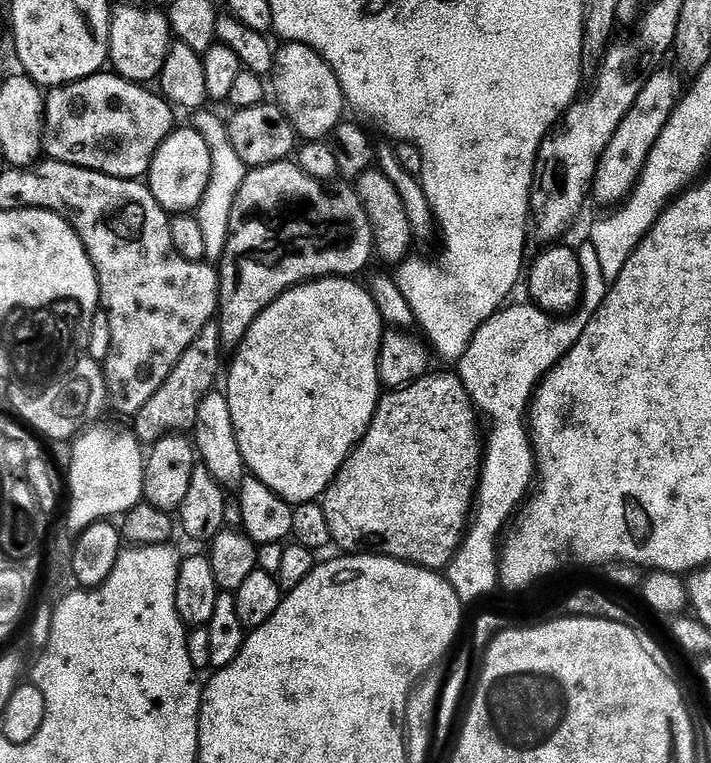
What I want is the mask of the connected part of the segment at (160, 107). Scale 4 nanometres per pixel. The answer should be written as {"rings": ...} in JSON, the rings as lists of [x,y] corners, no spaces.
{"rings":[[[119,74],[88,76],[63,88],[53,88],[46,96],[44,113],[44,152],[48,160],[73,164],[91,172],[101,172],[123,180],[140,180],[152,169],[152,159],[162,142],[177,127],[177,113],[163,95],[147,92],[147,87],[134,84]]]}

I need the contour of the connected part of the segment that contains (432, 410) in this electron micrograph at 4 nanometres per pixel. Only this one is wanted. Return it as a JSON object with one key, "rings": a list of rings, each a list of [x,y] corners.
{"rings":[[[429,374],[423,380],[417,380],[406,388],[398,388],[381,395],[376,407],[376,413],[372,416],[372,424],[369,425],[363,440],[357,448],[345,460],[343,467],[329,485],[322,497],[324,517],[330,526],[332,544],[340,547],[344,554],[368,554],[375,553],[377,556],[389,556],[392,560],[400,560],[403,564],[417,564],[420,568],[433,570],[447,569],[452,560],[456,558],[456,551],[464,542],[466,529],[470,524],[470,517],[474,512],[474,501],[478,496],[480,486],[480,473],[482,471],[482,432],[476,425],[478,409],[468,396],[464,383],[459,375],[435,376]]]}

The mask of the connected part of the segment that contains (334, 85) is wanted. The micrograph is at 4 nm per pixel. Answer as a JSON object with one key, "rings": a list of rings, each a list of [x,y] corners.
{"rings":[[[291,42],[285,43],[283,47],[274,56],[275,103],[301,141],[323,141],[327,132],[328,135],[335,133],[343,117],[340,115],[346,112],[344,92],[340,89],[334,70],[313,48]]]}

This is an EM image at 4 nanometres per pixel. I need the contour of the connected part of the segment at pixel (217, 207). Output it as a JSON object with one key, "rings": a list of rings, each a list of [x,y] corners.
{"rings":[[[206,108],[193,111],[190,124],[198,134],[202,134],[210,150],[212,173],[210,182],[206,186],[204,201],[200,203],[198,209],[198,219],[202,226],[202,238],[206,242],[206,257],[209,261],[216,262],[224,255],[224,247],[230,230],[230,210],[234,210],[234,198],[238,198],[238,190],[242,190],[242,182],[247,178],[250,169],[242,162],[242,158],[238,158],[238,154],[230,146],[225,121],[219,120],[214,113],[208,111],[209,109]]]}

